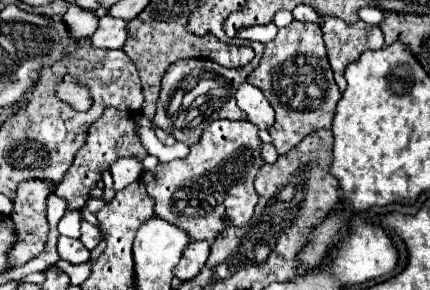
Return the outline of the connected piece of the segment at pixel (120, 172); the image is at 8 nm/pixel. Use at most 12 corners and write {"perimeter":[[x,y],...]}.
{"perimeter":[[120,158],[110,166],[116,190],[136,181],[142,172],[138,158]]}

